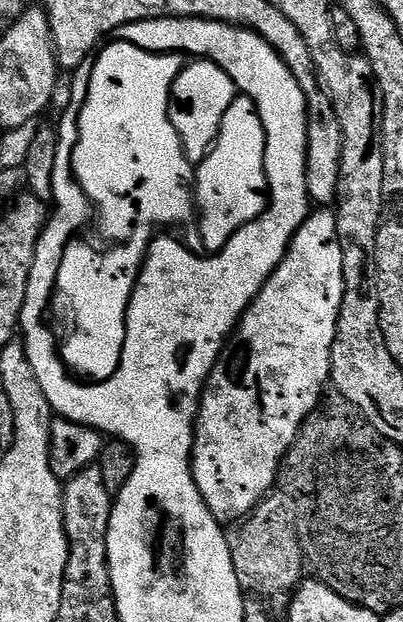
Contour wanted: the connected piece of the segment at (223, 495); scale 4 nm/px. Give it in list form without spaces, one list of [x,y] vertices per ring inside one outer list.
[[[314,209],[307,215],[302,227],[290,242],[290,248],[286,250],[286,257],[282,263],[268,277],[268,281],[260,289],[260,293],[250,302],[250,307],[242,314],[238,326],[234,328],[234,334],[230,336],[227,344],[222,349],[222,355],[218,358],[217,365],[212,369],[210,379],[202,391],[202,401],[198,404],[198,417],[194,429],[194,449],[192,452],[192,466],[194,468],[194,480],[208,505],[208,509],[218,518],[223,525],[233,525],[246,518],[253,511],[254,506],[265,495],[275,490],[278,483],[278,473],[282,465],[282,458],[288,453],[288,449],[296,441],[300,429],[306,418],[323,402],[324,392],[331,382],[330,358],[332,357],[332,345],[338,328],[338,318],[342,308],[344,297],[344,253],[342,242],[338,232],[338,217],[330,209]]]

